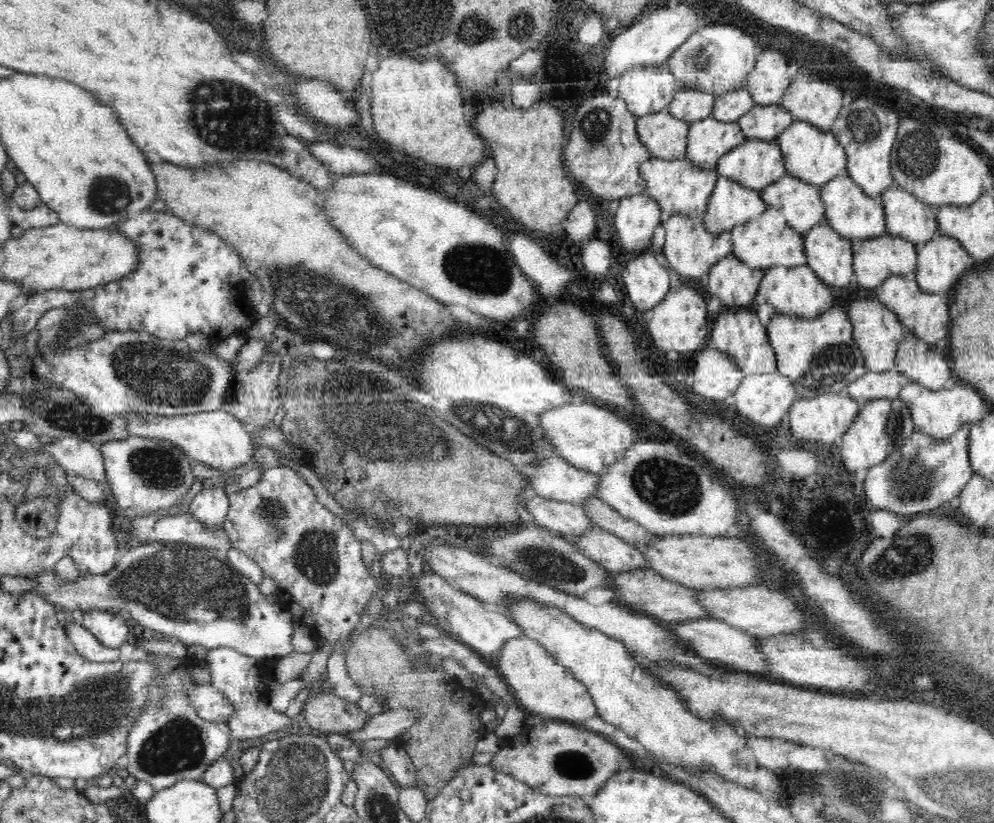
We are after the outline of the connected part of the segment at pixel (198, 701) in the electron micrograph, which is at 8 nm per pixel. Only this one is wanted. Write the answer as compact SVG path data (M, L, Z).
M212 684L188 688L188 695L199 716L209 722L227 723L235 716L234 703L230 697Z

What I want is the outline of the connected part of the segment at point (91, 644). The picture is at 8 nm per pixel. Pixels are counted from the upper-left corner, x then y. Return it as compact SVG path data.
M80 615L74 623L67 624L66 631L77 652L86 660L98 663L120 661L119 648L107 648L102 642L99 642L91 632L84 629Z

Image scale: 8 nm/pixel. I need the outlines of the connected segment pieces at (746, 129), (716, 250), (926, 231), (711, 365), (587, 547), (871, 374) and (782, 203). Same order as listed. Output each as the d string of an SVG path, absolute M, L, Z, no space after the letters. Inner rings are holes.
M780 103L756 106L738 120L747 139L760 140L778 138L794 121L792 114Z
M674 213L663 222L663 226L666 243L662 257L668 262L669 268L675 270L684 282L699 281L702 274L708 274L709 268L712 268L717 260L733 250L731 231L710 231L701 215Z
M895 184L882 194L886 211L886 232L906 237L921 246L938 234L938 209L908 189Z
M706 345L694 355L694 381L690 383L694 393L714 401L732 397L745 375L736 359Z
M598 526L592 532L588 532L584 538L580 538L576 545L611 573L621 574L652 569L650 559L640 551L639 547Z
M895 366L882 372L867 370L866 374L848 384L844 392L854 398L861 408L876 397L890 397L890 399L898 397L909 381L908 376L900 372L900 369L896 370Z
M787 174L765 186L762 199L786 217L796 232L806 234L813 226L826 220L826 207L820 195L820 186Z

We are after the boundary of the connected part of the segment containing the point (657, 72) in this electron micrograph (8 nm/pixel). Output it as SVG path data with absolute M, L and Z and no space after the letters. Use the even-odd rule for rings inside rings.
M667 62L632 65L620 76L619 96L637 118L667 109L676 94L676 77Z

